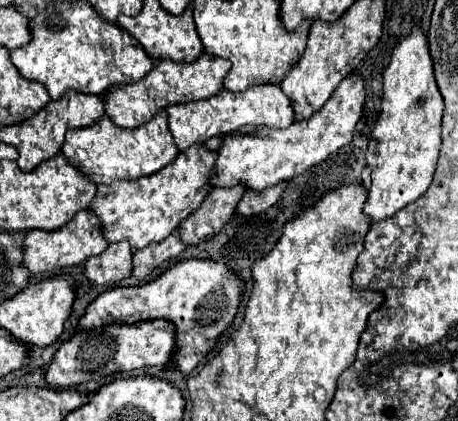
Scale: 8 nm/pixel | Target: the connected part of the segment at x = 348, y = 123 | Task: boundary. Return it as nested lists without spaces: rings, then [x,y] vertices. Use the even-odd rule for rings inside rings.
[[[349,75],[341,81],[341,85],[335,89],[335,93],[329,97],[329,101],[315,113],[311,115],[311,119],[307,121],[297,121],[291,123],[287,129],[269,129],[269,127],[261,127],[257,129],[253,135],[225,135],[221,147],[217,149],[217,161],[215,167],[211,171],[209,177],[209,185],[211,187],[223,187],[223,189],[231,189],[231,187],[245,187],[251,191],[263,191],[267,187],[273,187],[281,181],[291,181],[293,177],[301,175],[305,169],[319,165],[323,159],[327,159],[331,155],[331,151],[339,151],[345,143],[351,141],[353,137],[353,129],[361,117],[361,107],[365,103],[365,87],[363,87],[363,79],[359,75]]]

